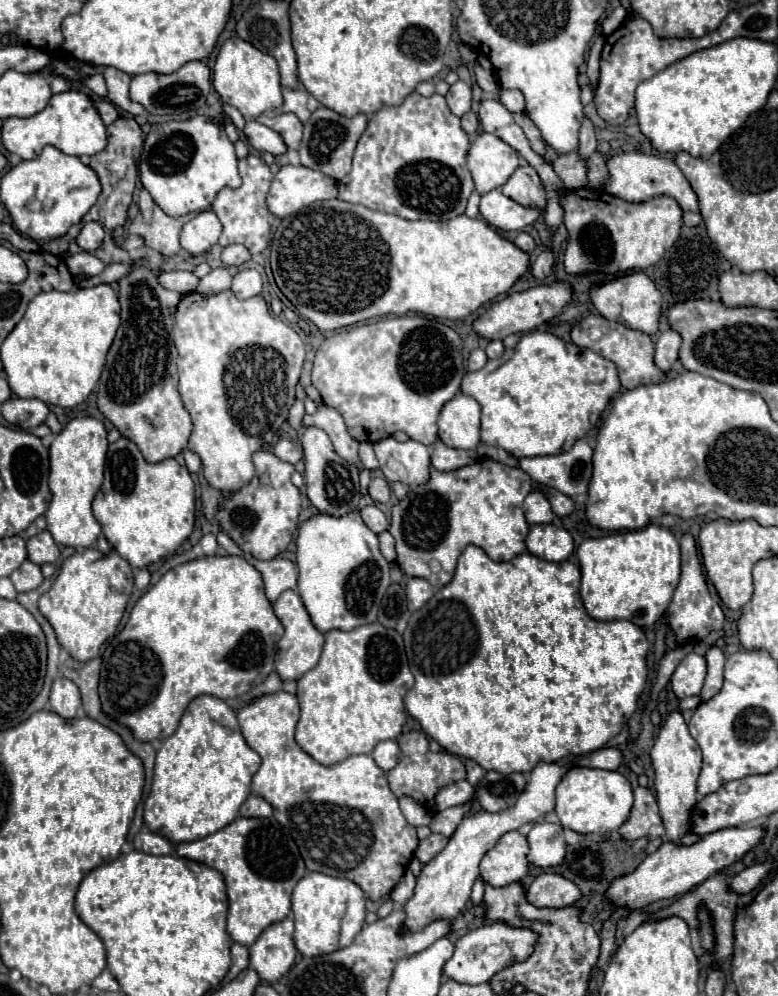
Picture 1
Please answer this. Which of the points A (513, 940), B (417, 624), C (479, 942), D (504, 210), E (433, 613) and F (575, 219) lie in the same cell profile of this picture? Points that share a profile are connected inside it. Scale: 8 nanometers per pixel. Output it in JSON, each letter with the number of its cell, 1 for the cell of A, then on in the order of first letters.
{"A":1,"B":2,"C":1,"D":3,"E":2,"F":4}

